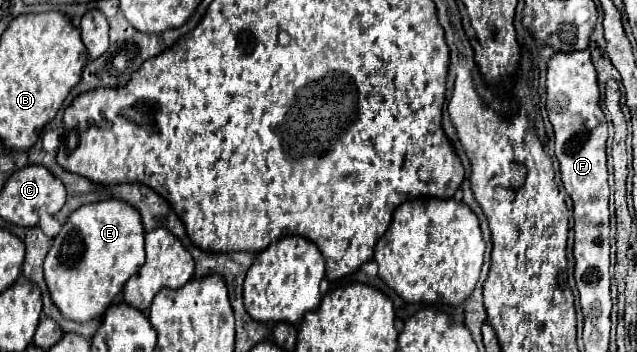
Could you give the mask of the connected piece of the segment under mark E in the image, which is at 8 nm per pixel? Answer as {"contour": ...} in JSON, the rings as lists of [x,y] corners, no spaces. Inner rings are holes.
{"contour":[[[97,201],[71,213],[45,257],[45,283],[51,299],[71,321],[101,317],[125,281],[145,261],[145,229],[137,209],[123,201]]]}

